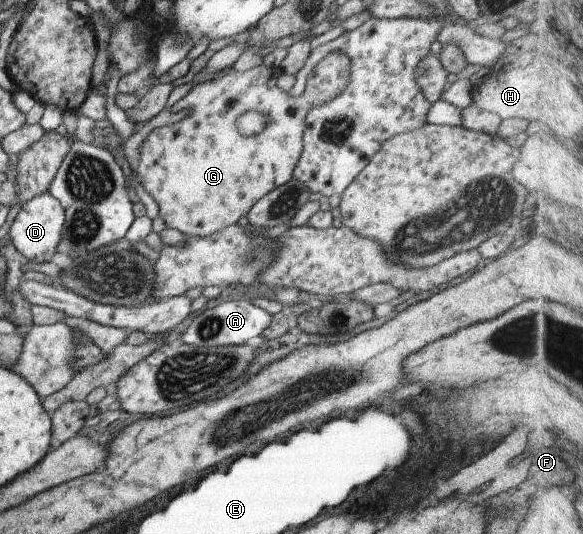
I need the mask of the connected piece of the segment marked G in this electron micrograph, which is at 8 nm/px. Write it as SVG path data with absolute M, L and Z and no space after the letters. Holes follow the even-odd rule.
M340 50L326 54L308 74L305 90L299 97L291 97L276 86L280 70L272 66L260 64L243 72L226 69L194 86L186 96L171 105L172 113L188 113L171 125L156 125L146 135L134 169L138 183L158 206L157 214L165 227L190 238L212 236L245 216L257 199L290 180L303 149L305 115L314 105L324 104L341 95L351 77L350 62L350 58ZM245 111L261 113L266 120L260 133L247 138L241 136L235 126L236 118Z

